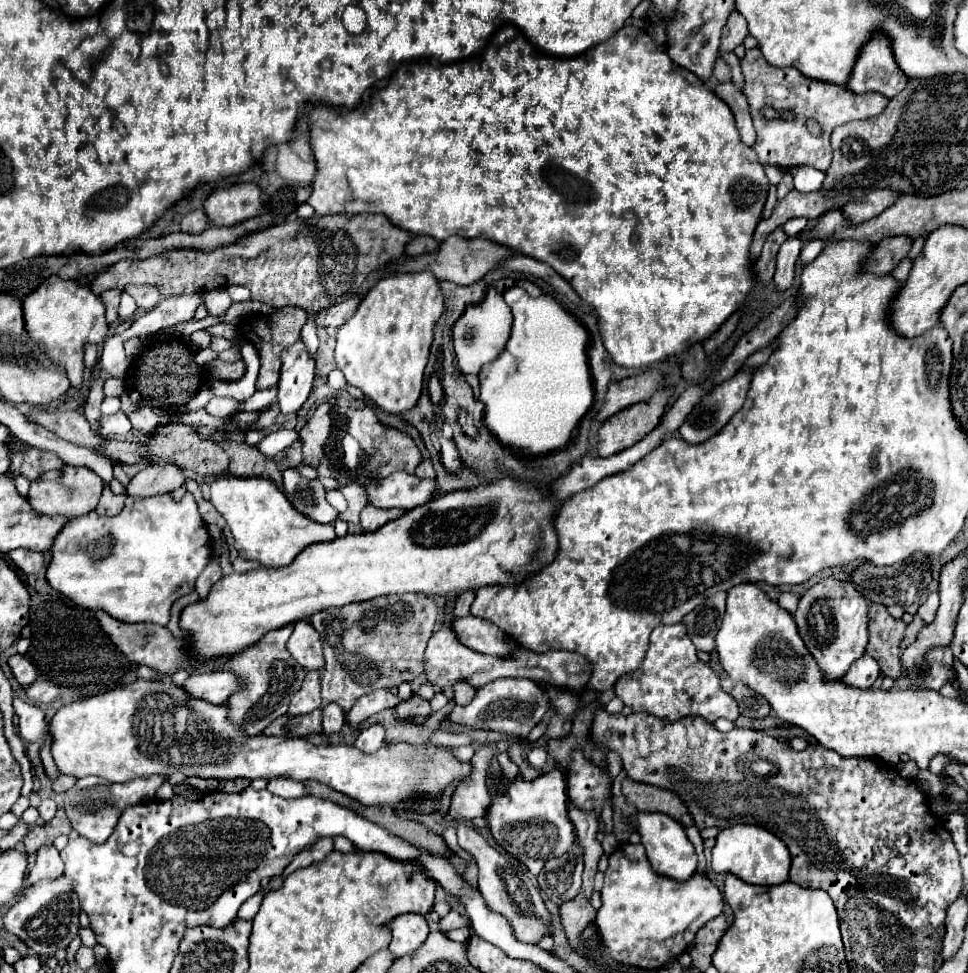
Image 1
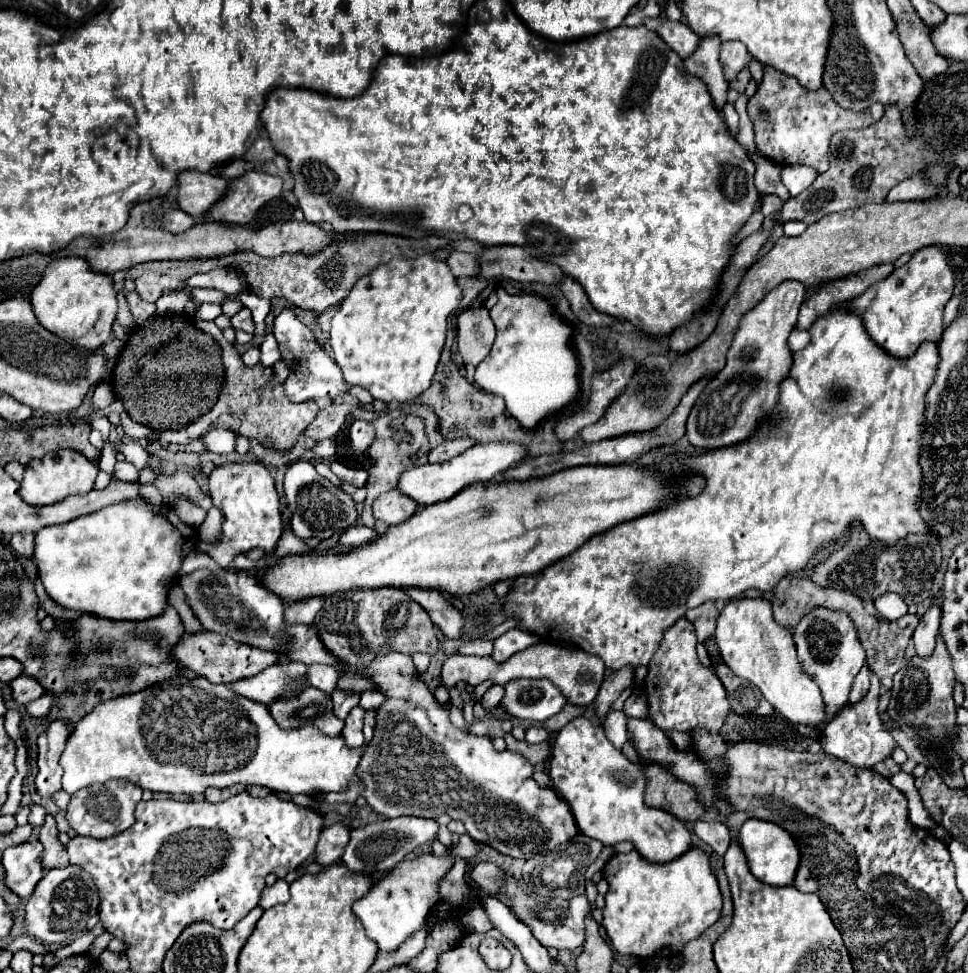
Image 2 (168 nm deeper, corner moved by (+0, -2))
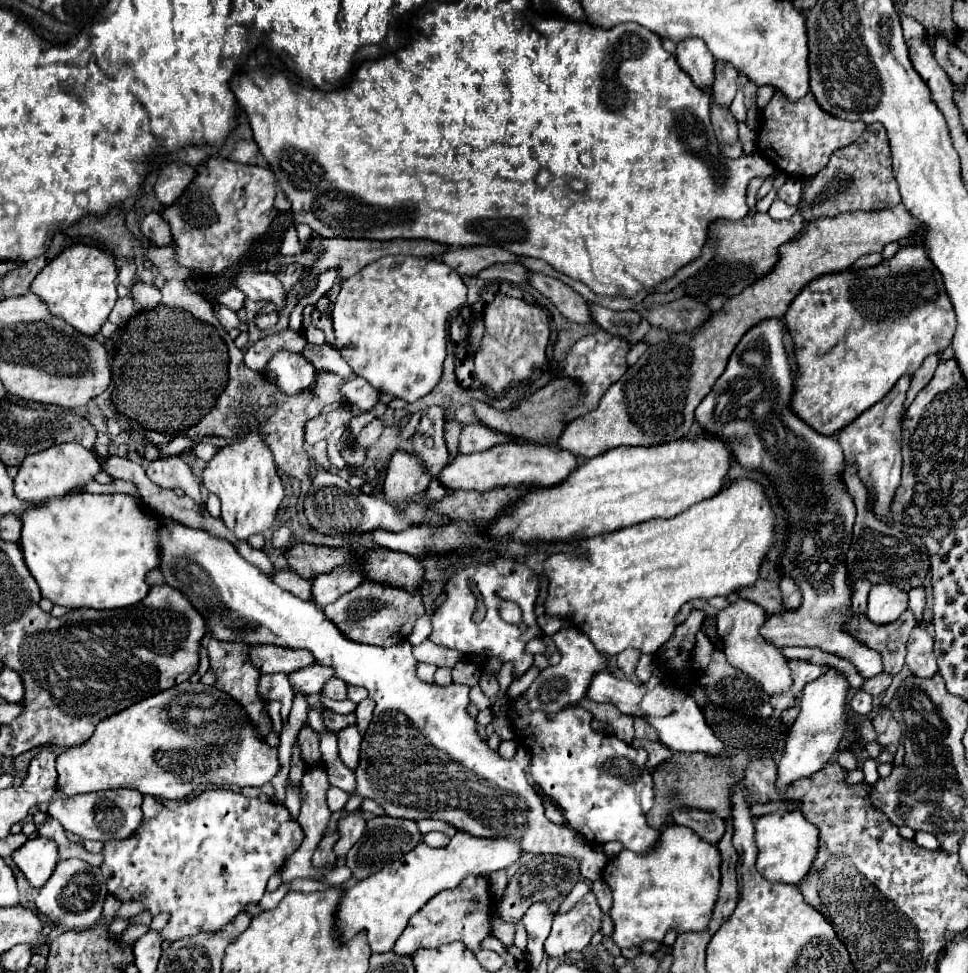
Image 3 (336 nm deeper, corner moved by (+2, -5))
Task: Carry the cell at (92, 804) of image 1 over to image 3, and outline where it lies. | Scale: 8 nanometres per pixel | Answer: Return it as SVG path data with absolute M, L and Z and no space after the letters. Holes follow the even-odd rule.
M121 788L121 790L105 790L105 792L91 792L91 794L77 794L69 798L55 798L47 812L51 818L59 820L61 826L79 838L85 840L123 840L133 834L133 830L139 826L143 812L141 812L143 794L137 790Z

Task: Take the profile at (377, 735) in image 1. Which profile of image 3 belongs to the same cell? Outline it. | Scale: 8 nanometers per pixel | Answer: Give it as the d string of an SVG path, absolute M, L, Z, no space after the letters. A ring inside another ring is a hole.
M365 698L363 702L359 702L357 710L355 710L355 716L357 716L357 728L361 734L365 734L367 726L369 726L369 720L371 720L371 712L375 708L375 702L371 698Z

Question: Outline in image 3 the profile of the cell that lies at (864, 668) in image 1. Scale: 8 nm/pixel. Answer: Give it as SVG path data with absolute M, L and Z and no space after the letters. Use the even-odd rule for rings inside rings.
M859 690L859 692L853 696L853 700L849 702L849 706L851 706L851 710L853 710L853 712L857 712L857 714L869 714L869 712L871 712L871 708L873 708L871 700L873 700L873 696L871 696L871 694L867 694L867 692Z

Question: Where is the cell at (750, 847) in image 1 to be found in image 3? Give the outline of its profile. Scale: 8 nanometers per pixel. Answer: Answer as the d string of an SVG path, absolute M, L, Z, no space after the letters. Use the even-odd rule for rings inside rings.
M799 810L793 812L773 812L767 816L755 818L755 844L757 844L757 864L759 874L769 882L799 884L809 872L809 866L817 852L819 832L817 828L803 818Z

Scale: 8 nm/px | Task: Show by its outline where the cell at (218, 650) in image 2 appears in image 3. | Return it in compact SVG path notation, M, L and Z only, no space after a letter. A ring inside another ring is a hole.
M251 646L247 650L247 658L261 674L291 674L313 664L313 656L307 650L291 650L281 646Z

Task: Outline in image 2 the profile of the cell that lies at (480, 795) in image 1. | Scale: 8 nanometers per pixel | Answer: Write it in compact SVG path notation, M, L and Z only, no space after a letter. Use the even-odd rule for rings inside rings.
M395 817L367 823L351 831L351 843L345 847L343 863L353 873L363 873L373 879L379 879L385 871L399 865L411 851L425 843L431 843L437 837L437 829L437 821L423 817Z

